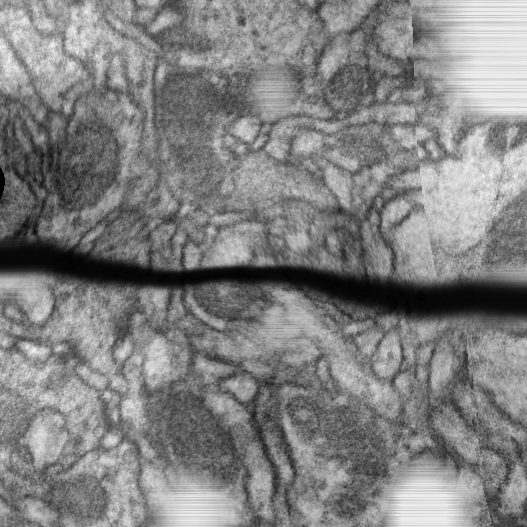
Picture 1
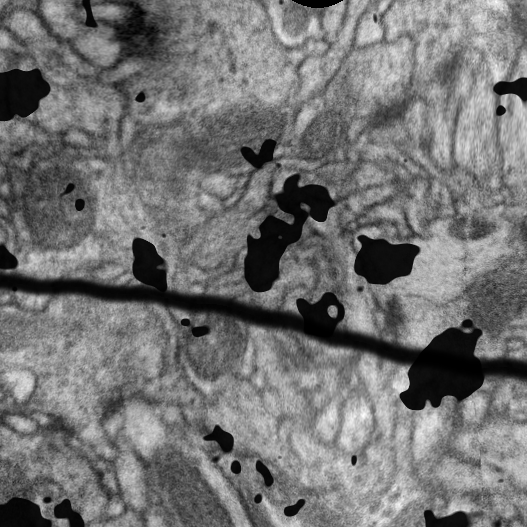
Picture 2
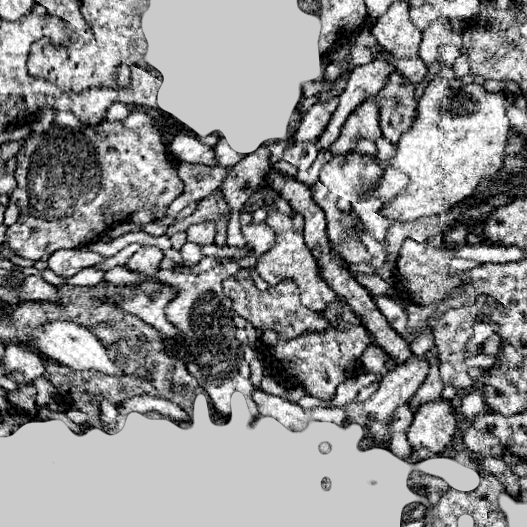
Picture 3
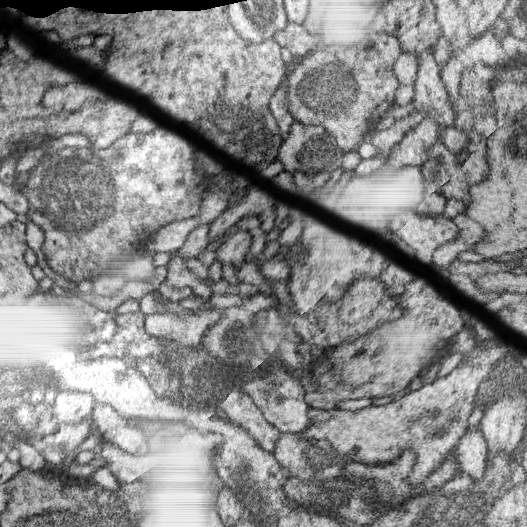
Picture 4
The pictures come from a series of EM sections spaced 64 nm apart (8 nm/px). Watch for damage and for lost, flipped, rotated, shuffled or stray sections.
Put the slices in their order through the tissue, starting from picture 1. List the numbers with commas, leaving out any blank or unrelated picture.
1, 2, 3, 4

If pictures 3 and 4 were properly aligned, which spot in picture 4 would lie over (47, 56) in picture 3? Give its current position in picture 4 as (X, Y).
(61, 90)

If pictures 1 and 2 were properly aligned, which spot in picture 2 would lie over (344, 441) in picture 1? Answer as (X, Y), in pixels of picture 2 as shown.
(318, 524)

